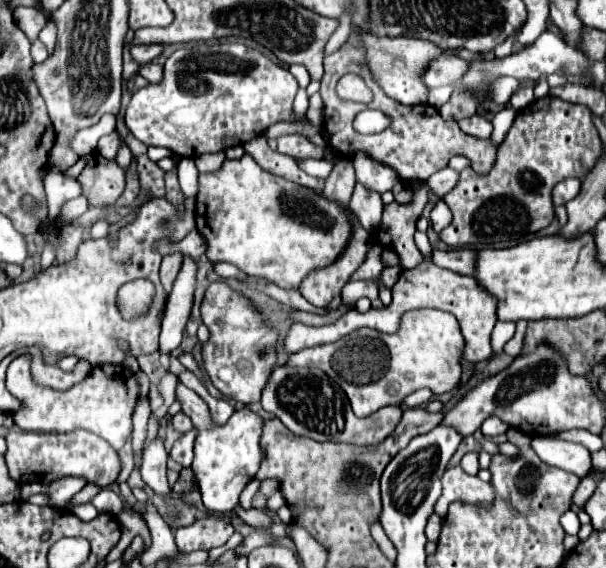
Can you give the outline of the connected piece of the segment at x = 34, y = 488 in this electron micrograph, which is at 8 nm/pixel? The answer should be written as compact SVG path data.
M65 476L65 478L57 478L49 484L41 484L41 482L27 482L21 485L21 501L26 502L29 496L33 494L45 494L49 498L49 504L55 508L63 508L65 502L71 500L71 496L75 496L83 486L87 484L85 478L77 478L77 476Z

